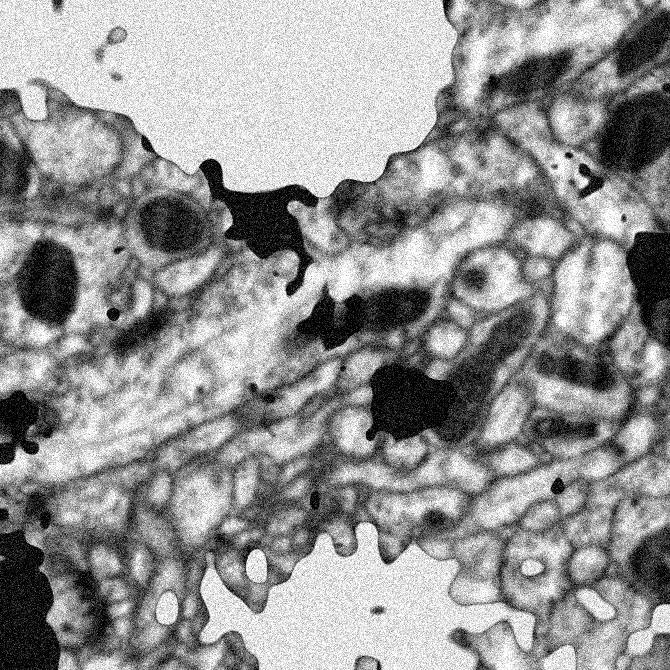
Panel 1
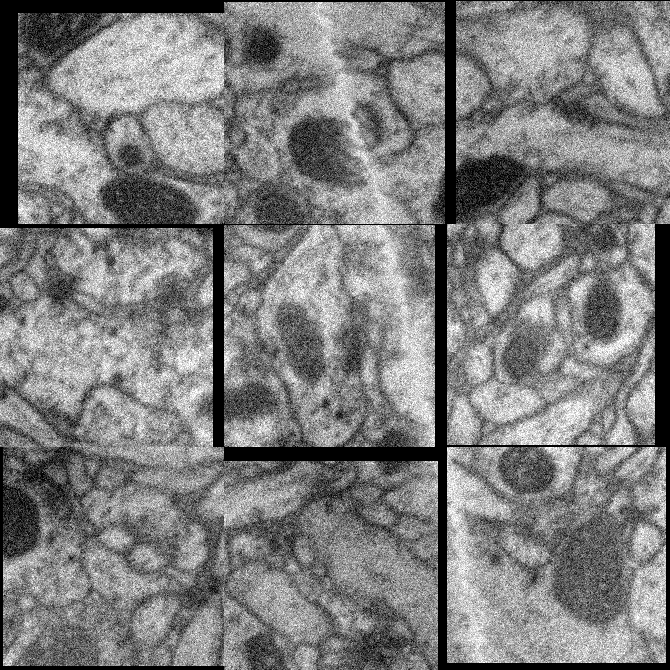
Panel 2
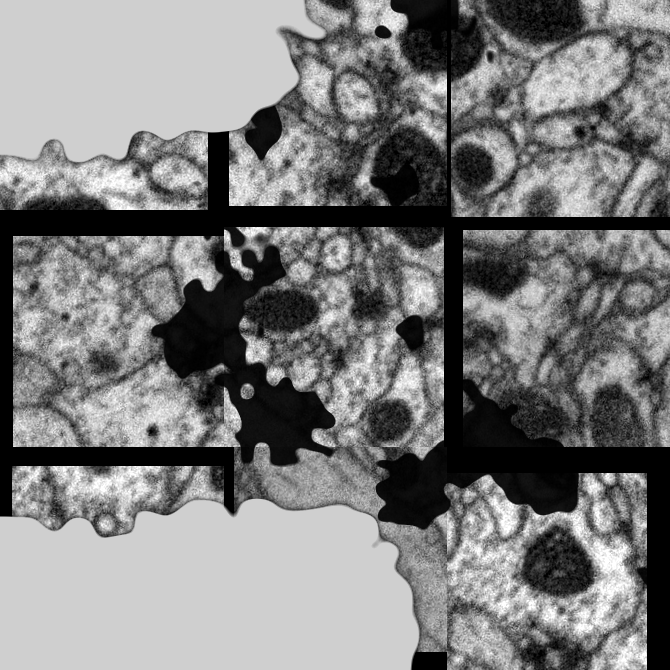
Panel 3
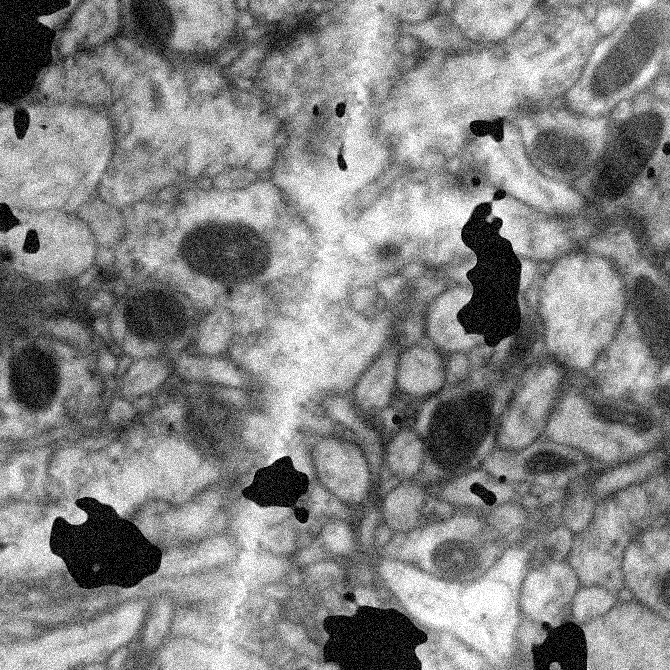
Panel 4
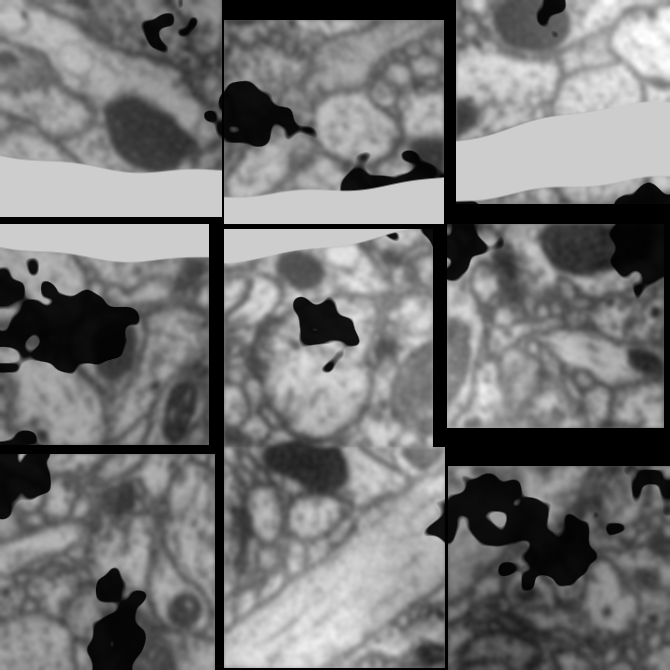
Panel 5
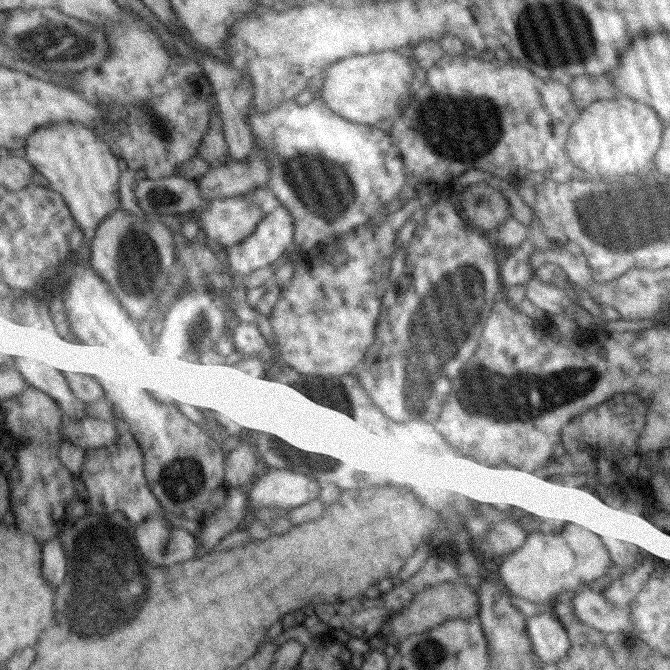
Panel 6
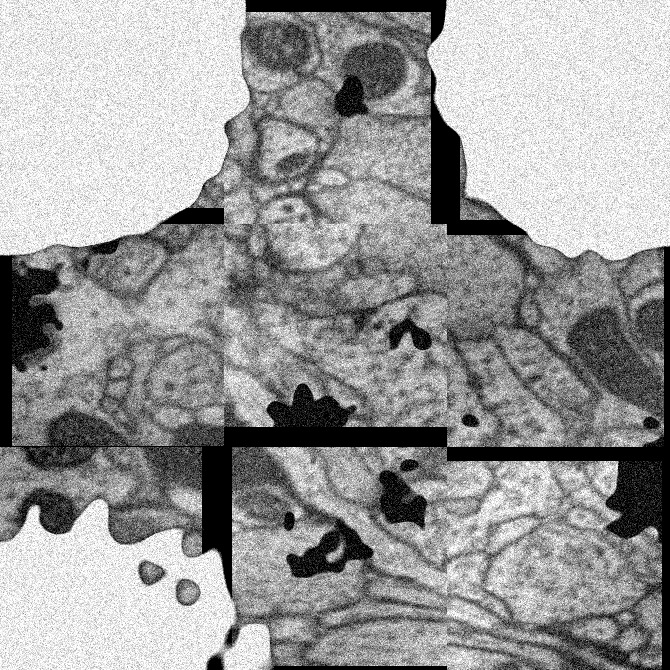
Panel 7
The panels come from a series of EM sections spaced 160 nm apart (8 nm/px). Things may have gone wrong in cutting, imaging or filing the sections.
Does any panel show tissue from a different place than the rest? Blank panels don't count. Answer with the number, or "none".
7

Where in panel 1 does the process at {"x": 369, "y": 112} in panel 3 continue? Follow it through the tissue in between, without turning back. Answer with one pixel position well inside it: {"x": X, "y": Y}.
{"x": 489, "y": 279}

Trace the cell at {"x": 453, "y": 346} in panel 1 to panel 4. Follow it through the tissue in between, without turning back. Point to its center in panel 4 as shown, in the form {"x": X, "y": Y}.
{"x": 421, "y": 368}

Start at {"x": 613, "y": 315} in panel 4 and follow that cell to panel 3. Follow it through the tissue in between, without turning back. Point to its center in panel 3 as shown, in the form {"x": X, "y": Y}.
{"x": 577, "y": 77}

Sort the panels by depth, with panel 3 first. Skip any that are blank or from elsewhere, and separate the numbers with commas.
3, 5, 6, 2, 4, 1

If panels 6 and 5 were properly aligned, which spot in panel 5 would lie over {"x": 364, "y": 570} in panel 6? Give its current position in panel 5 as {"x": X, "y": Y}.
{"x": 399, "y": 594}

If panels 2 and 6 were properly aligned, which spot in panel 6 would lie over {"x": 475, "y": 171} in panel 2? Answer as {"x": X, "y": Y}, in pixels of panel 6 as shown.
{"x": 309, "y": 163}

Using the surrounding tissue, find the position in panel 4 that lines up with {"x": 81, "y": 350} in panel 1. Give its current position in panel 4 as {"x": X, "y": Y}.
{"x": 70, "y": 446}

